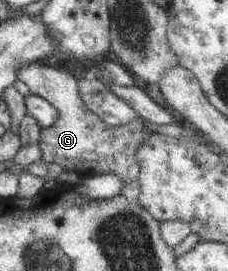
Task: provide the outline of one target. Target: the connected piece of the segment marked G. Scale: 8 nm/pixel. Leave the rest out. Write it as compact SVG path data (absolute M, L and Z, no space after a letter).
M33 62L19 66L16 69L16 79L21 83L25 83L31 94L42 97L58 111L55 123L51 127L40 128L39 130L37 144L41 158L45 163L57 163L57 165L64 167L65 171L79 174L82 179L109 172L117 175L123 185L138 179L140 167L135 159L135 152L140 142L150 136L150 133L144 128L144 125L146 125L145 120L135 119L117 127L103 123L92 111L87 109L87 106L79 97L75 77L64 70L54 69L48 66L47 63Z

